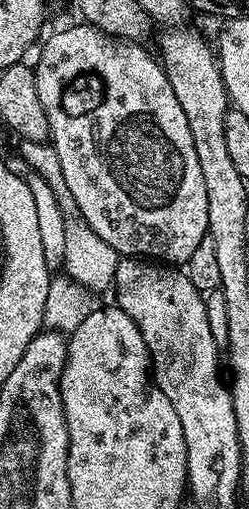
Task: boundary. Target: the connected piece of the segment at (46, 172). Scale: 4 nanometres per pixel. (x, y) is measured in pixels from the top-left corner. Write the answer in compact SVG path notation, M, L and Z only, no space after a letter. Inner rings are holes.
M20 140L18 146L23 160L33 169L31 171L36 173L37 177L44 179L60 205L61 215L64 216L64 264L62 267L65 275L89 292L104 289L107 291L113 285L120 256L114 248L105 244L104 240L100 239L100 236L96 235L91 226L84 221L79 206L73 199L68 184L65 183L60 160L56 156L53 145L48 142Z

